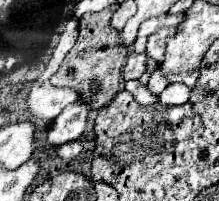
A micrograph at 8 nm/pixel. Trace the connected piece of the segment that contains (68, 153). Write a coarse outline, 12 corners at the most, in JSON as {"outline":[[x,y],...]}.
{"outline":[[80,140],[62,144],[56,150],[62,160],[74,160],[80,156]]}

